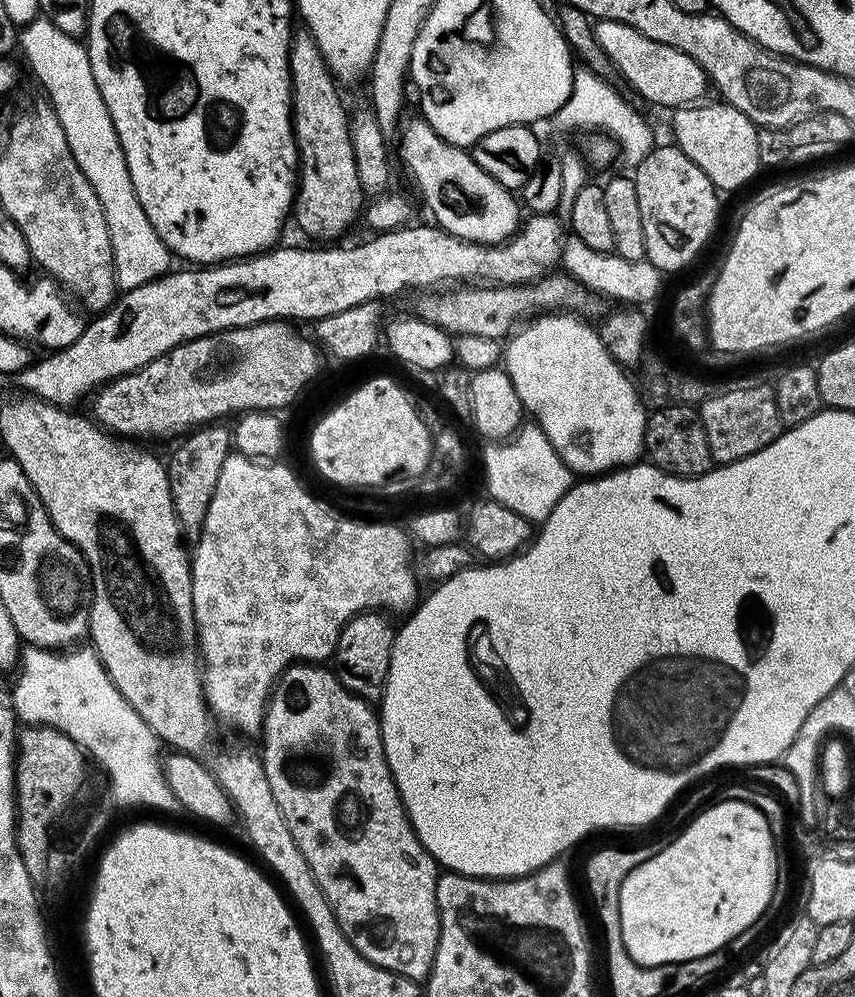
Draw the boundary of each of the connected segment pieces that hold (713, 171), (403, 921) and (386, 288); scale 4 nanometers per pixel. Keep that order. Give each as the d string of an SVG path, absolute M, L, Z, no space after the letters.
M697 102L671 113L670 136L677 148L710 178L717 190L732 192L748 184L762 168L758 154L758 128L732 104Z
M297 662L280 675L276 687L273 688L271 696L268 697L264 710L263 740L262 763L266 778L270 782L270 790L274 794L274 802L290 830L292 841L298 846L298 850L302 850L302 858L306 858L326 902L330 902L338 926L344 931L348 941L371 964L390 970L398 976L404 976L408 980L427 981L428 975L432 973L434 954L438 950L438 942L440 941L440 911L436 901L438 865L436 859L424 849L422 842L416 836L416 831L408 821L404 803L398 794L398 786L394 782L392 771L386 762L384 743L380 737L380 717L374 711L373 705L360 696L354 695L350 690L346 690L346 686L342 686L342 682L331 667L321 666L316 662Z
M535 214L529 215L527 219L521 223L517 233L510 240L505 240L503 244L475 244L469 240L462 240L457 236L451 236L450 233L444 232L442 229L428 224L416 224L396 228L393 232L382 232L373 235L373 240L364 240L361 244L356 244L353 248L336 248L340 246L308 246L312 248L280 248L281 246L273 247L271 250L259 253L255 256L225 262L215 266L196 266L191 270L193 272L175 272L169 271L167 274L159 276L156 280L146 282L137 288L129 288L113 303L111 308L104 309L95 318L89 319L84 325L84 332L78 338L78 342L74 342L70 346L53 351L45 360L37 359L31 363L28 368L24 368L18 374L20 380L21 393L29 396L37 396L40 400L45 400L48 404L55 404L57 406L72 406L68 404L76 404L84 395L95 393L97 390L104 387L105 384L116 380L119 376L128 376L131 372L137 372L142 366L146 366L150 362L154 362L154 358L164 356L172 348L177 348L179 344L184 344L188 340L196 340L199 336L210 336L213 332L225 332L227 328L241 328L242 326L250 326L257 324L263 320L286 320L289 322L300 320L309 320L315 322L326 318L330 314L338 314L342 310L350 310L359 304L365 304L371 300L380 302L383 301L383 296L396 296L399 292L404 292L407 288L424 288L420 290L432 290L437 286L448 286L453 282L459 282L464 286L507 286L510 284L530 284L534 280L540 279L541 276L547 276L553 271L554 266L557 267L561 263L561 256L566 237L566 228L563 223L560 224L556 221L555 215L549 214L547 216L537 216Z

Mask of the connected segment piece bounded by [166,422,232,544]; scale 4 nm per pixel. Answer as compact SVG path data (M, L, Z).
M213 422L189 433L166 466L175 516L179 520L181 535L190 544L194 544L200 539L206 510L209 509L210 502L213 500L222 466L232 452L232 434L229 427L224 426L226 425Z

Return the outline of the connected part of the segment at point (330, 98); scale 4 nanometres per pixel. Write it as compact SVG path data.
M300 30L293 35L292 49L288 51L288 65L290 66L290 74L292 75L292 132L296 135L296 155L298 157L298 183L296 185L296 198L294 201L294 220L296 216L296 224L309 236L309 241L312 242L336 242L340 235L355 222L356 219L361 219L362 213L366 208L366 197L362 190L362 182L358 182L358 166L354 166L354 146L350 138L350 126L348 121L350 119L349 109L344 109L344 100L340 97L340 92L337 81L333 74L326 66L320 51L312 36L306 30Z

